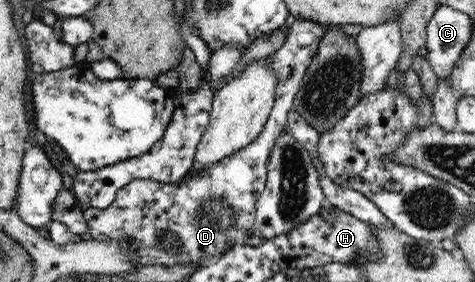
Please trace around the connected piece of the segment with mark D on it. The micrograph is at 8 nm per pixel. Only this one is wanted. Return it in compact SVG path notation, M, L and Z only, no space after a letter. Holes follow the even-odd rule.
M298 18L289 29L286 42L266 58L276 71L278 86L275 90L275 103L262 132L242 150L221 161L203 168L198 174L179 182L158 183L152 180L137 179L118 190L110 206L99 209L83 208L88 236L95 240L122 240L131 238L127 254L133 266L180 266L180 264L208 264L226 254L244 236L255 232L255 202L267 184L268 158L282 130L286 129L288 112L293 110L293 100L300 90L301 79L313 61L320 40L332 27L314 20ZM159 231L174 231L182 246L176 254L171 254L166 246L161 246Z

